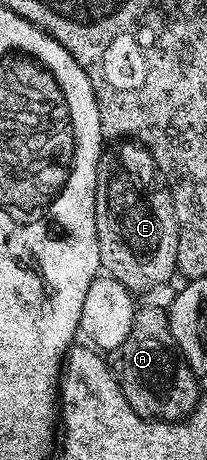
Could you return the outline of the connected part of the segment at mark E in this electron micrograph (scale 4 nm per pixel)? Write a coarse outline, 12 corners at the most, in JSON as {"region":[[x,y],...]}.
{"region":[[131,138],[104,147],[102,271],[132,294],[171,284],[179,227],[167,182]]}

